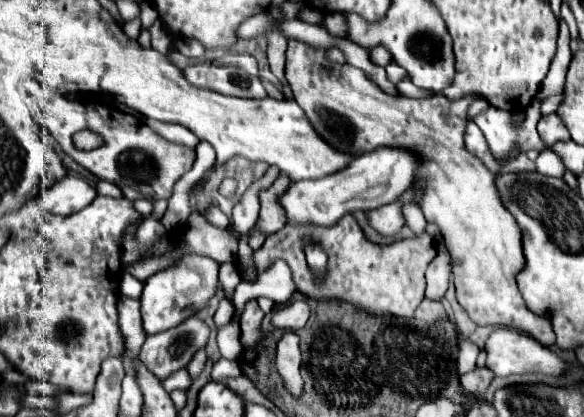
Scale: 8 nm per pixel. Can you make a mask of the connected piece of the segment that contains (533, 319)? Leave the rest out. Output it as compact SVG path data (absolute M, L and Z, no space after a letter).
M292 40L286 50L286 80L294 92L294 100L306 112L310 124L318 134L332 144L334 148L350 154L366 154L378 146L402 146L418 152L422 156L422 170L416 176L416 182L422 182L426 194L420 198L420 210L426 220L436 224L444 236L446 248L450 250L450 266L456 286L456 298L468 316L480 326L512 326L528 332L540 344L548 346L554 342L554 330L550 326L550 316L532 314L516 286L516 272L522 268L522 234L514 216L504 208L494 186L494 174L470 152L464 148L464 130L468 124L468 106L476 100L482 100L480 94L466 94L460 100L448 100L442 94L432 98L414 100L406 96L388 96L374 82L366 78L360 68L332 64L324 58L322 52L312 50L312 46Z

